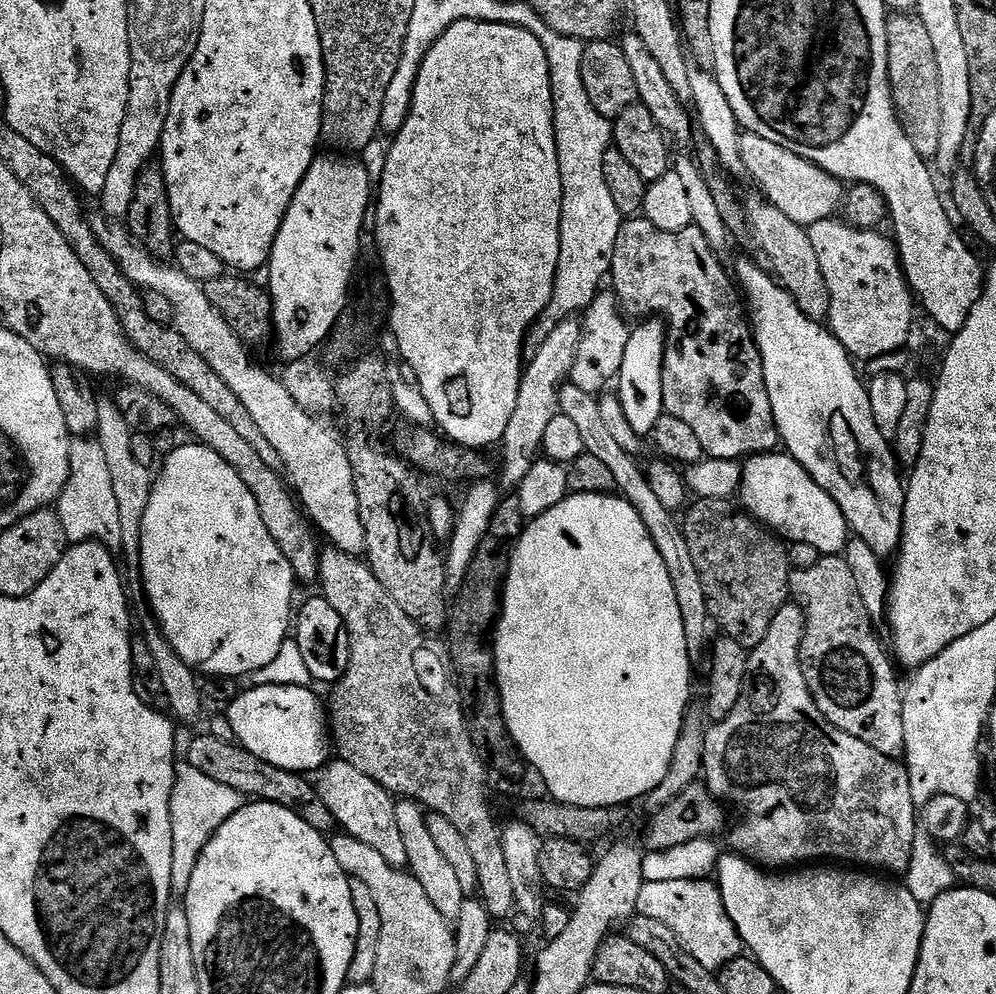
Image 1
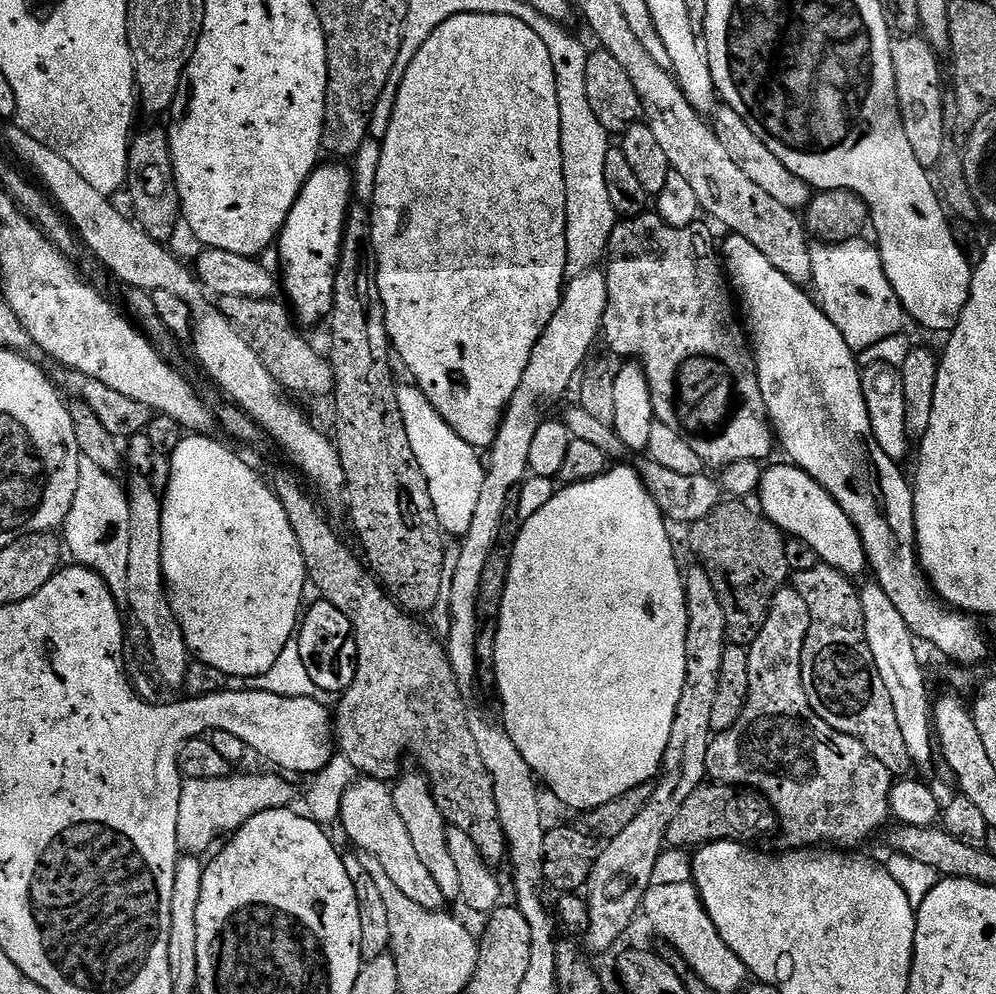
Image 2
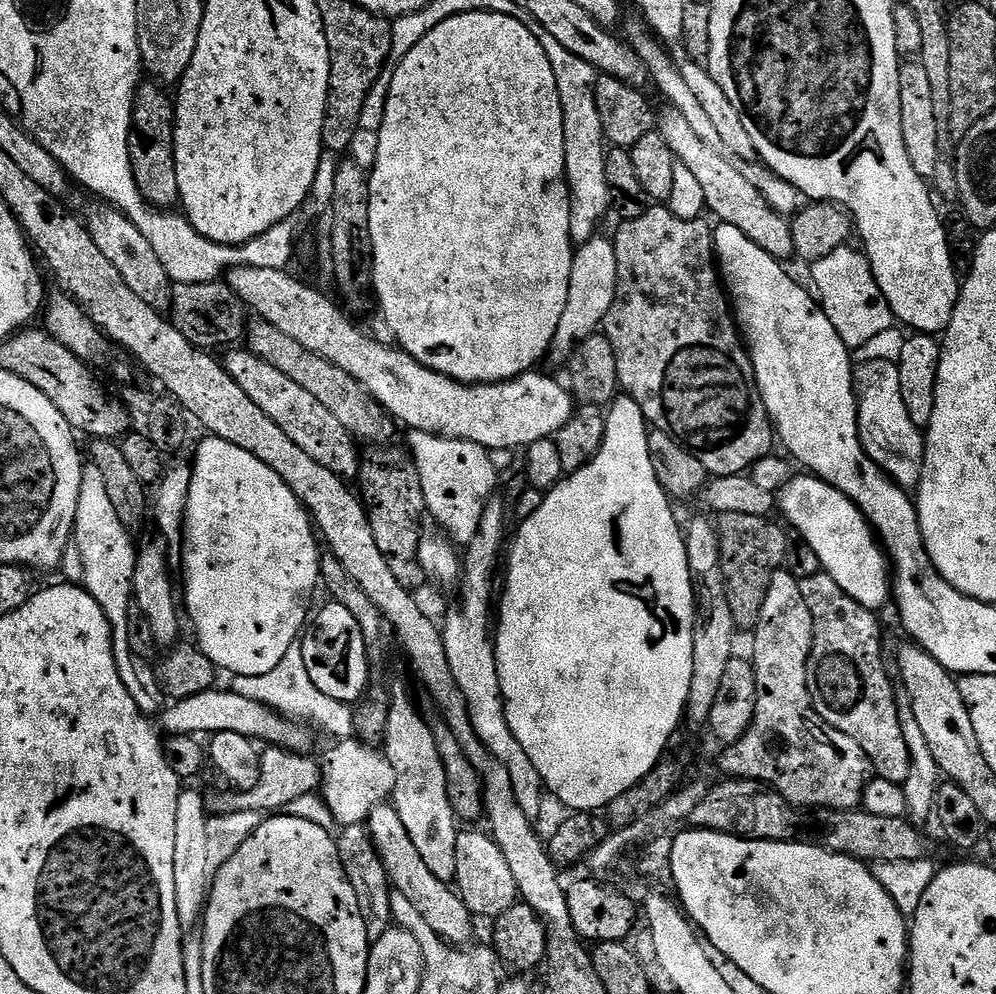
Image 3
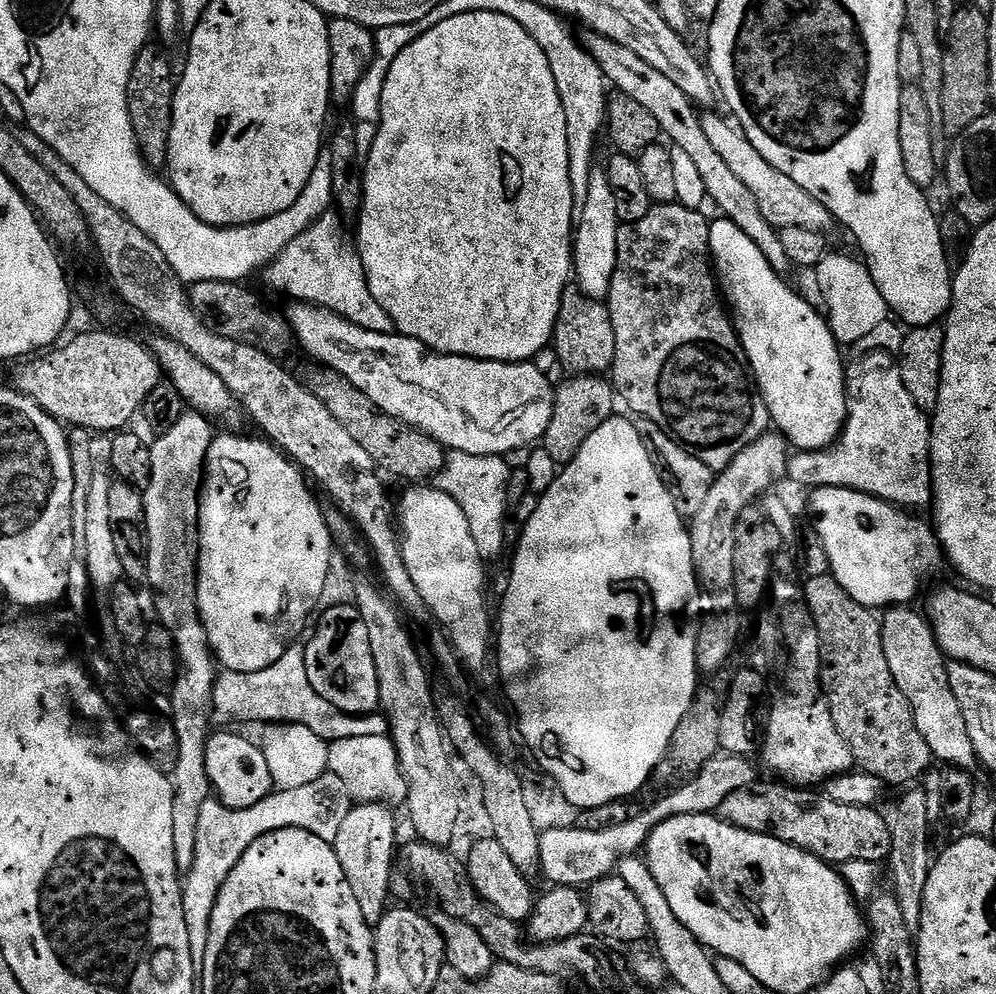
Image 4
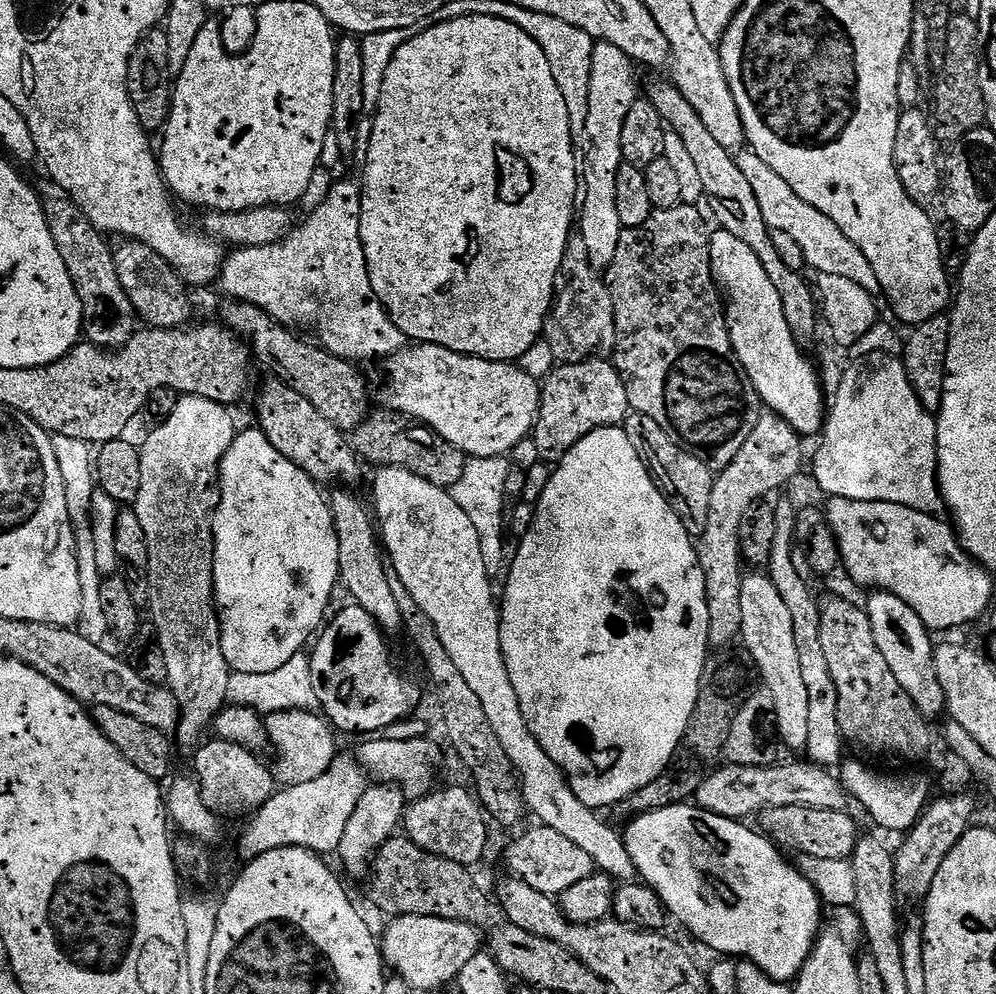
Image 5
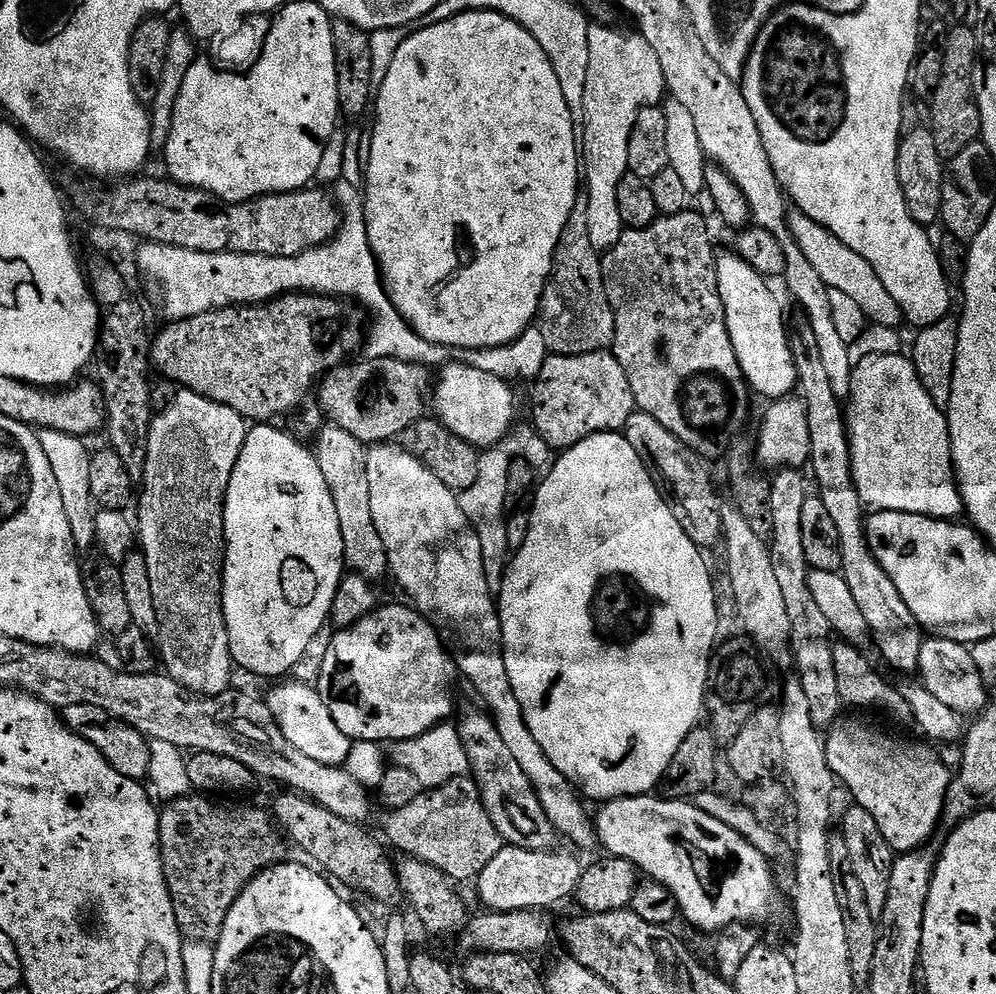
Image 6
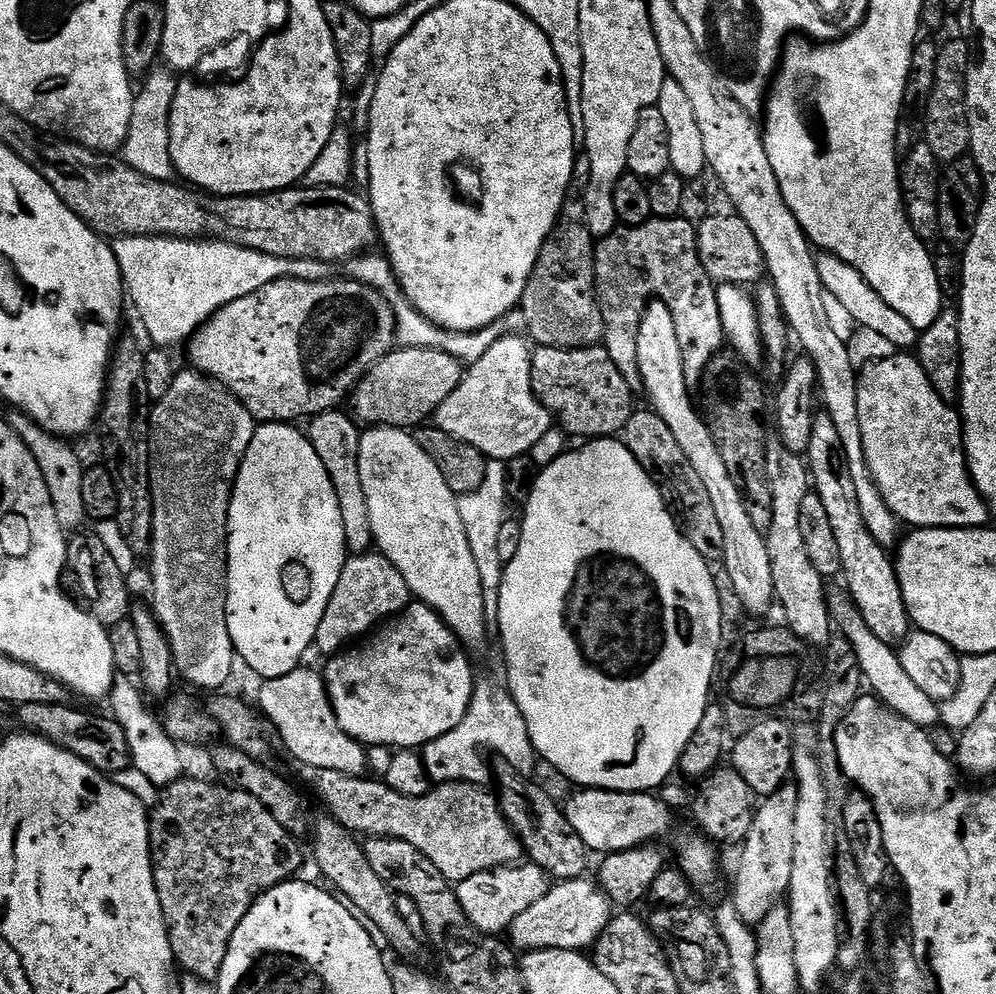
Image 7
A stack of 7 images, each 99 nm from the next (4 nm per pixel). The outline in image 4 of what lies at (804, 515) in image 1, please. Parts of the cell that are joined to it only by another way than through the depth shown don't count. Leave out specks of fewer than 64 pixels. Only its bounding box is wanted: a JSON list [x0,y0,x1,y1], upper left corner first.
[809,488,942,608]

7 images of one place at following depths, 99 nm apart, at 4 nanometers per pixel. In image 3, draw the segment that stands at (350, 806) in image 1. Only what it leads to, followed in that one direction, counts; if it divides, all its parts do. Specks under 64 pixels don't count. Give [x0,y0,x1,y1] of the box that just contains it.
[366,802,474,946]

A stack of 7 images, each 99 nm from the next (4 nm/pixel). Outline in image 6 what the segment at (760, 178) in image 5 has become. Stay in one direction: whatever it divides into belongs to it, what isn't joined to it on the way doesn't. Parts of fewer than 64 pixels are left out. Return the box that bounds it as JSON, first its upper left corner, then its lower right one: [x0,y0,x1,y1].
[788,210,902,329]

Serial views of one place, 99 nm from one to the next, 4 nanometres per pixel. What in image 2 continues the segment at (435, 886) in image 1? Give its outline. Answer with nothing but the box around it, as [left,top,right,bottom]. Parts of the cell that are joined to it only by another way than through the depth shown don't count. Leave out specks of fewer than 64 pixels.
[392,771,462,902]

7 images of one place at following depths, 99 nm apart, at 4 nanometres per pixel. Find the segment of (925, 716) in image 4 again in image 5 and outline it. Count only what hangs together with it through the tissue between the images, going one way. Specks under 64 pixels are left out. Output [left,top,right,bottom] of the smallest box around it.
[866,590,946,717]

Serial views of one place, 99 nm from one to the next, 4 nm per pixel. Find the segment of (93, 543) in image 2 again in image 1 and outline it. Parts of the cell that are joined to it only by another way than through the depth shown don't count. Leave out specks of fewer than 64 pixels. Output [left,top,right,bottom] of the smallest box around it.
[54,439,122,549]

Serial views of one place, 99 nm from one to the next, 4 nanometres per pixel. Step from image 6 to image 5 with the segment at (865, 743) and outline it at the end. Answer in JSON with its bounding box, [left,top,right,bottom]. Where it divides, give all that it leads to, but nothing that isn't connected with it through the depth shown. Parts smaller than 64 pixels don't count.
[838,760,930,833]

